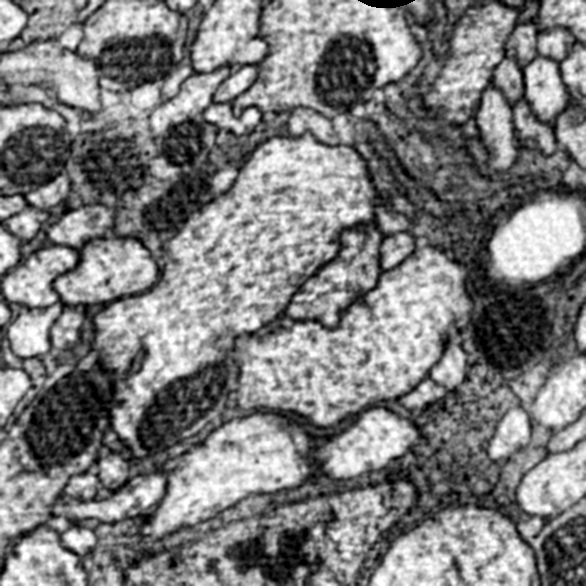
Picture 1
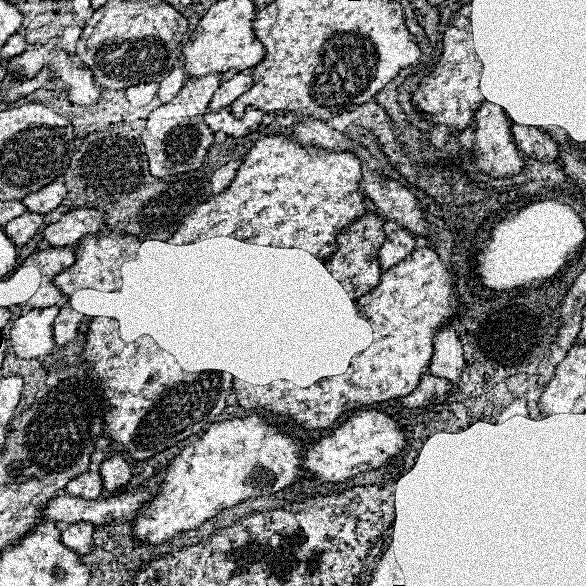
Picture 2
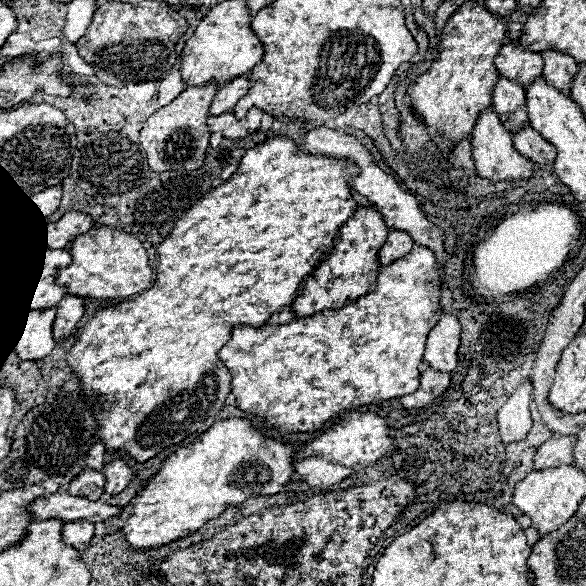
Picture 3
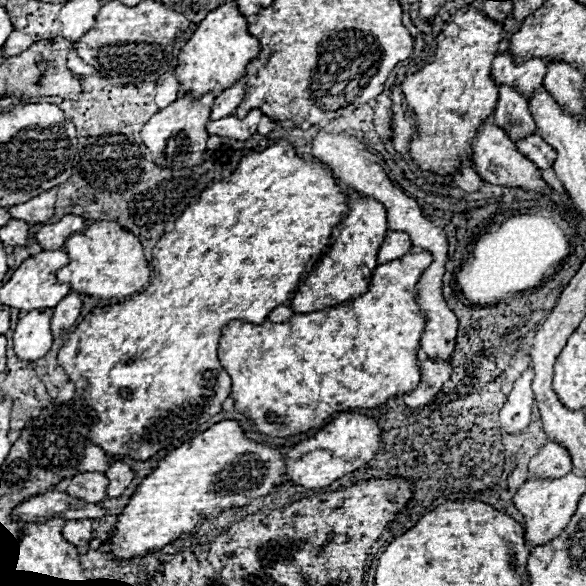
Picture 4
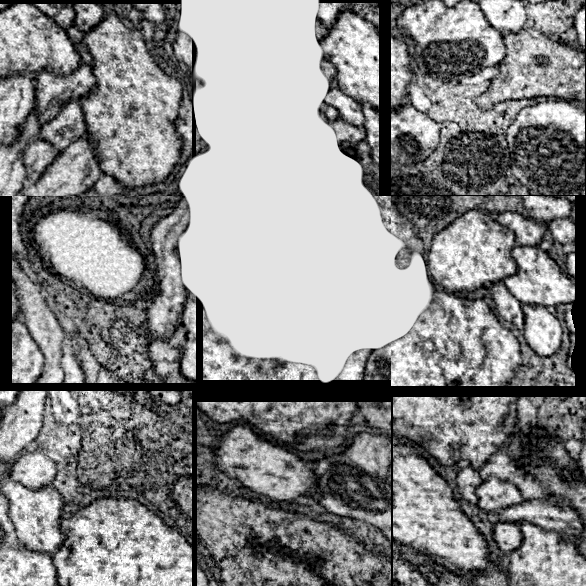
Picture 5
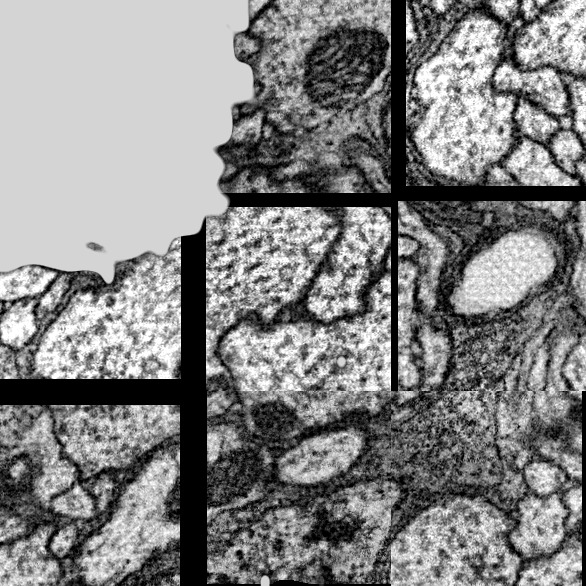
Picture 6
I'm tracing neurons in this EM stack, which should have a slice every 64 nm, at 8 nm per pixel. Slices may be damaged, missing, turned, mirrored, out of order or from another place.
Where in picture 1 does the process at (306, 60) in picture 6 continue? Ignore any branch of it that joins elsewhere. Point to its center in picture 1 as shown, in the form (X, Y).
(330, 46)

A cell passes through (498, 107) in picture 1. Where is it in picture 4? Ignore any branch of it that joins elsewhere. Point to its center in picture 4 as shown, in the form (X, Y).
(497, 159)

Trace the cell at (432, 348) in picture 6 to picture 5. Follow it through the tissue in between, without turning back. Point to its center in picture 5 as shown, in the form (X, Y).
(165, 359)

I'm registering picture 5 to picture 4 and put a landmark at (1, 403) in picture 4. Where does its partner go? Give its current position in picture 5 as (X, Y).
(585, 409)

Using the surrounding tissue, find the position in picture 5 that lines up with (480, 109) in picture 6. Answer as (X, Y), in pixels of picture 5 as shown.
(115, 122)

